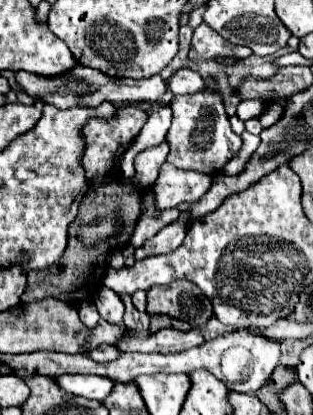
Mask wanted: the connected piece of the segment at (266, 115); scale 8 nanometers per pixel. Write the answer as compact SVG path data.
M273 104L269 110L265 110L265 112L261 114L259 122L261 122L263 128L269 128L269 126L273 126L273 122L277 122L277 120L281 118L281 114L283 114L283 108L281 108L279 104Z

